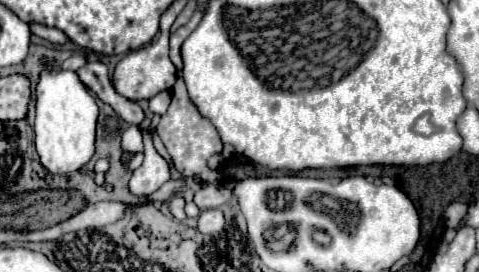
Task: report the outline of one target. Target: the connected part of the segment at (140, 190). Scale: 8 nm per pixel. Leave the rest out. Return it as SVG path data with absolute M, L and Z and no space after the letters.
M140 129L144 137L144 163L130 177L130 193L136 197L150 197L170 179L168 163L158 155L152 145L148 129Z

